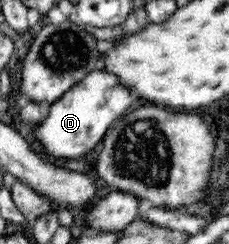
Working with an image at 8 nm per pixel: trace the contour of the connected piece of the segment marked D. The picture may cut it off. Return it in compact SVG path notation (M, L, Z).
M103 69L89 72L81 82L49 104L47 113L35 128L35 141L41 150L58 160L80 160L88 156L108 132L108 127L134 104L136 97L118 79Z

